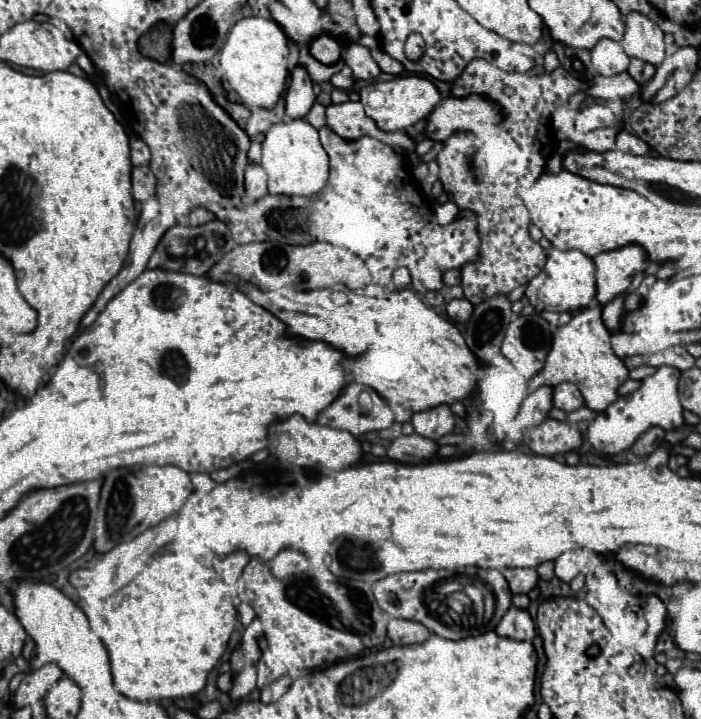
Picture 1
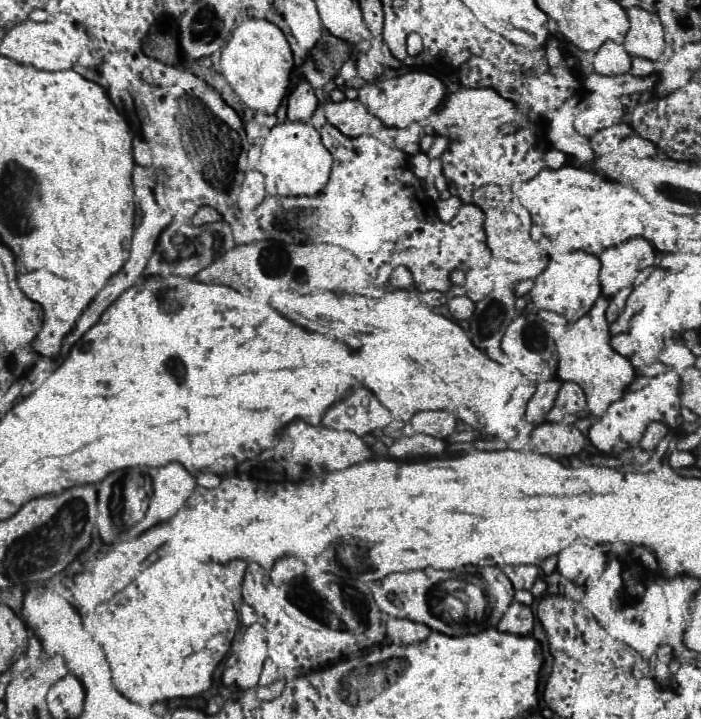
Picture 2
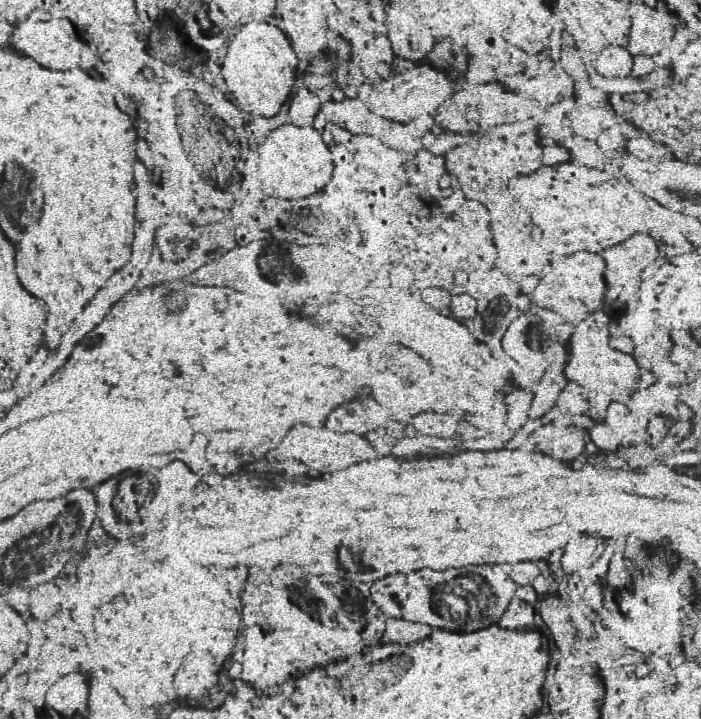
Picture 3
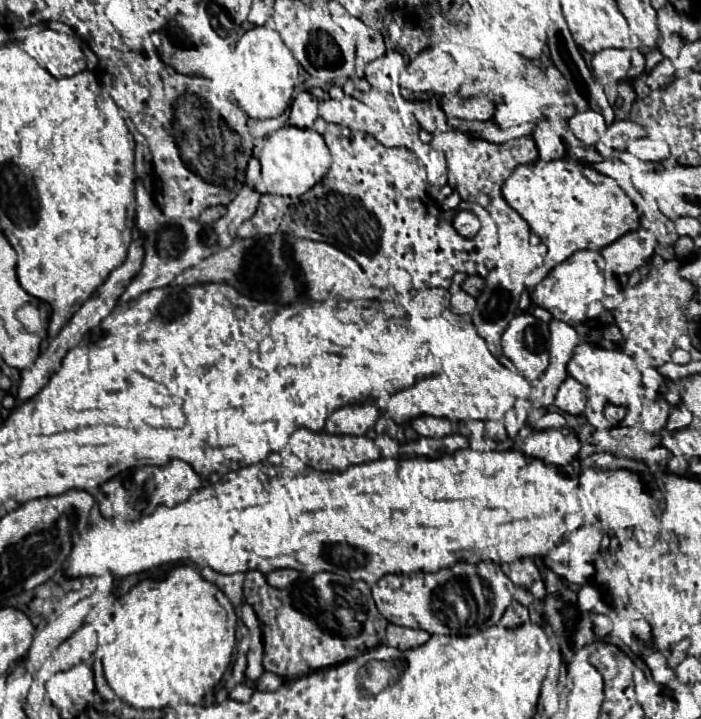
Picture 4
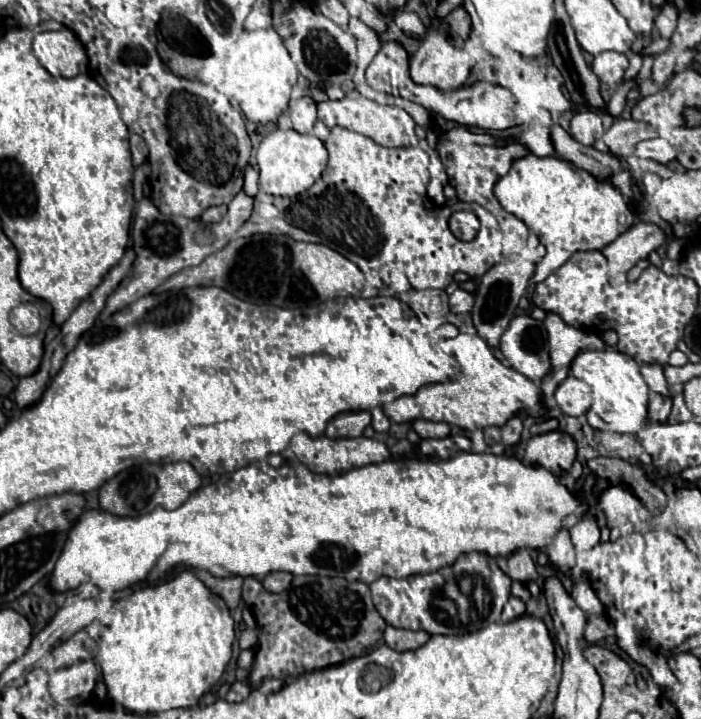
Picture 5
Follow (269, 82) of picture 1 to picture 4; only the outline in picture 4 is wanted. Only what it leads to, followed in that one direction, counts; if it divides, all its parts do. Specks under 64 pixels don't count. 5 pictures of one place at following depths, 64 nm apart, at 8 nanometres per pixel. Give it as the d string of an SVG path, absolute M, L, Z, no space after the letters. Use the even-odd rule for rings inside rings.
M256 26L244 32L236 44L230 92L248 118L252 120L278 118L290 104L294 86L298 84L298 70L300 66L296 64L292 52L288 52L284 42L280 40L280 34L274 28Z

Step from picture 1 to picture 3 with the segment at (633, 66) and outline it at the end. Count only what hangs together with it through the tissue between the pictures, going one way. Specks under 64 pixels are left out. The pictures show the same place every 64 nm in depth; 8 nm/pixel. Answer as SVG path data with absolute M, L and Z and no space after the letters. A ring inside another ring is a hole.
M638 54L634 56L634 68L632 68L632 76L644 76L654 68L652 60L646 54Z

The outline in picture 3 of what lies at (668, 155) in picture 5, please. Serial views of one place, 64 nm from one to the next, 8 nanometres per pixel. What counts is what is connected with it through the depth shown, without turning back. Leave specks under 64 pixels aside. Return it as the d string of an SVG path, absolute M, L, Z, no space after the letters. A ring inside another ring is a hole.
M638 136L634 140L628 140L624 144L624 150L634 154L640 160L660 160L664 154L664 144L662 142L654 142L648 136Z

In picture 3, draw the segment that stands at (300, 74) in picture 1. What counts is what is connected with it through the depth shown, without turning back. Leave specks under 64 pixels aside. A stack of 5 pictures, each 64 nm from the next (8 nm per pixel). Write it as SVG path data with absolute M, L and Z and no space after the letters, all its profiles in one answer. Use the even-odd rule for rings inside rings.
M302 88L294 94L290 102L290 112L288 112L288 122L296 126L310 126L316 114L320 112L320 100L316 94L310 90Z

